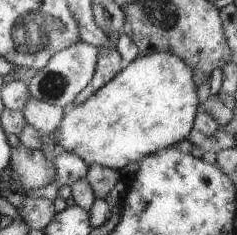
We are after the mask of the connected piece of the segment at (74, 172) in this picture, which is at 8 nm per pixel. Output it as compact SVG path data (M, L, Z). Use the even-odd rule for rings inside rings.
M59 152L55 156L54 166L56 169L54 180L45 187L30 191L27 197L47 198L53 201L58 196L61 186L69 185L71 187L79 180L87 181L88 166L73 154Z

